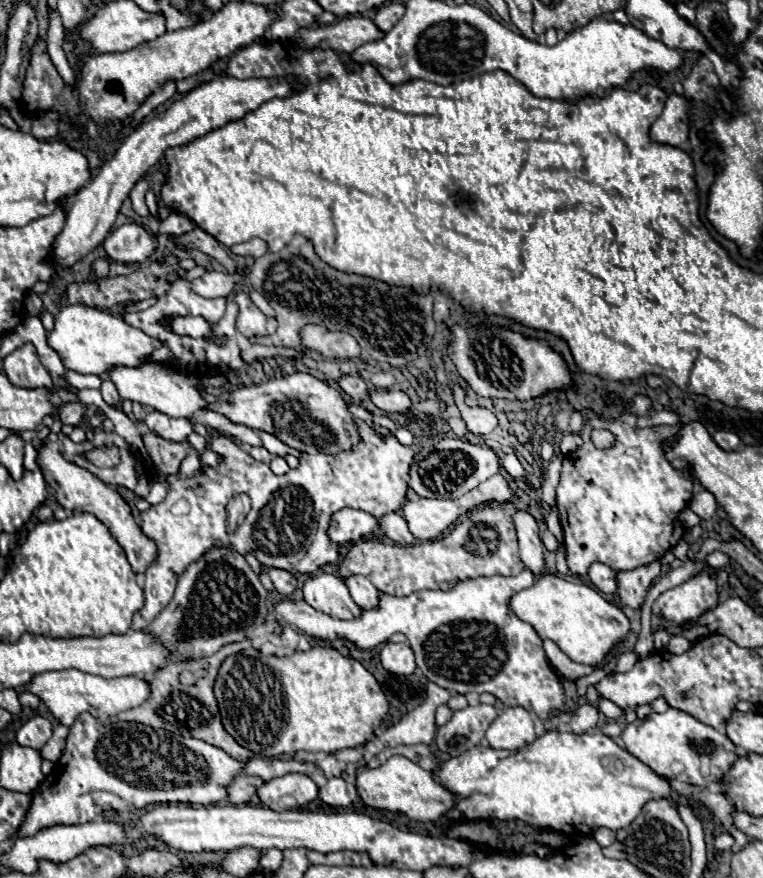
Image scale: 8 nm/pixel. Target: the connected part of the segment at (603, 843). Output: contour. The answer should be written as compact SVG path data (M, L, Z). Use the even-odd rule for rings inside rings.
M606 827L596 829L592 837L600 843L600 847L608 847L608 845L612 845L616 841L616 833L612 829L606 829Z

